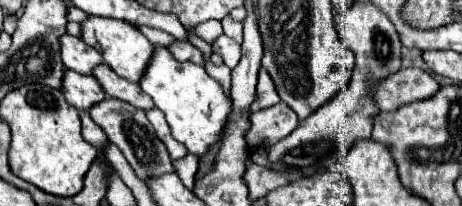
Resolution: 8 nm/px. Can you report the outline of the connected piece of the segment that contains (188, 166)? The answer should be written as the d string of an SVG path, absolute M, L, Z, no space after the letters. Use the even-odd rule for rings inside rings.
M188 154L186 158L174 162L174 166L176 166L176 172L178 172L182 184L188 190L192 190L194 188L194 180L196 180L196 172L198 172L198 160L194 160L194 156Z

